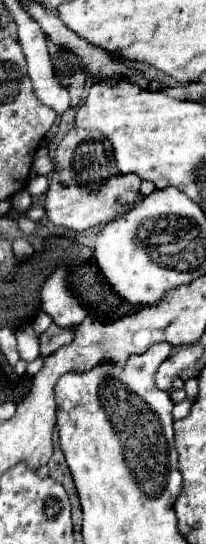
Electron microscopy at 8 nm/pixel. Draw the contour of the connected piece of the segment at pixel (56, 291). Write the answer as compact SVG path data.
M57 267L41 289L41 309L61 327L77 327L87 311L69 289L69 269Z

